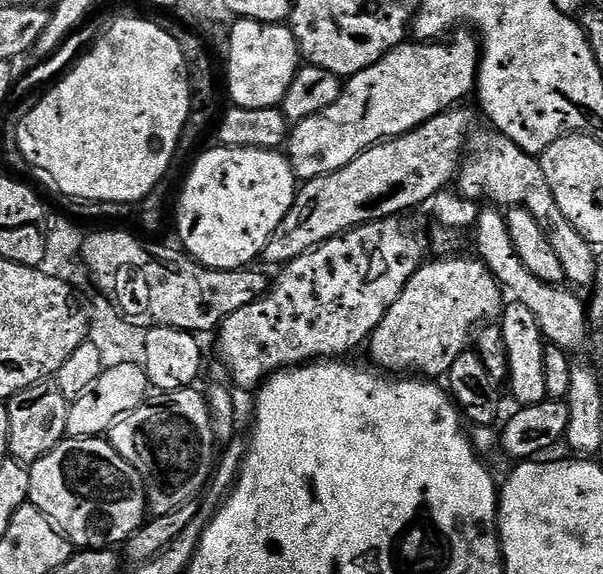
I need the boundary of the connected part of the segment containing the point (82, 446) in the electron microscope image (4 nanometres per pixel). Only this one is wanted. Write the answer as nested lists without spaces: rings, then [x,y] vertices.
[[[105,437],[63,438],[58,446],[29,467],[29,505],[40,508],[53,526],[65,534],[71,546],[83,550],[104,550],[125,543],[142,523],[147,521],[146,489],[132,464],[114,451],[114,446]]]

